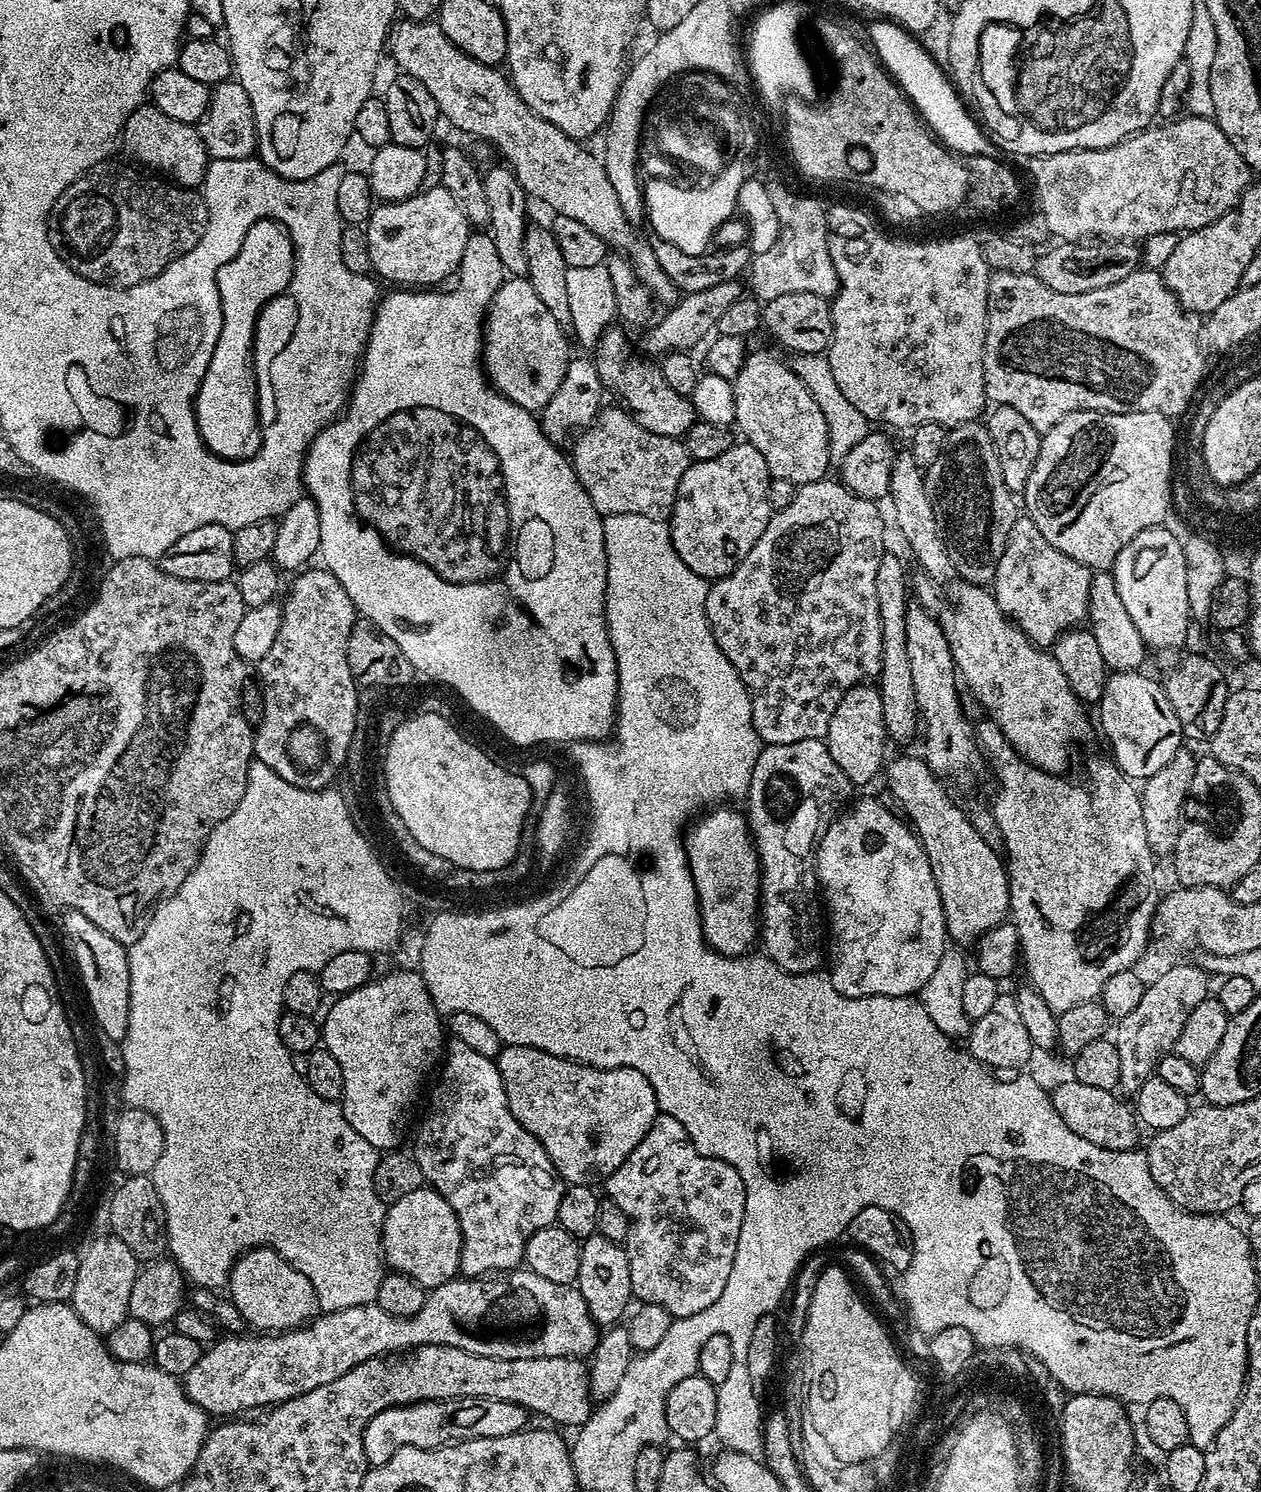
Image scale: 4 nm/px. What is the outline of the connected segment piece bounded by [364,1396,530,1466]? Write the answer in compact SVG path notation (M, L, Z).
M462 1396L458 1400L423 1400L420 1404L399 1404L393 1408L382 1410L370 1418L364 1431L364 1449L369 1465L375 1466L390 1462L398 1450L406 1446L415 1448L441 1448L446 1443L474 1438L502 1438L506 1434L523 1432L529 1427L530 1413L528 1409L514 1402L502 1402L494 1398L481 1396Z

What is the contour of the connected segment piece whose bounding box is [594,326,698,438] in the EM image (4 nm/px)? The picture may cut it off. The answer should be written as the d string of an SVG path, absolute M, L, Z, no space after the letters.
M620 326L607 328L600 341L594 346L596 369L602 378L605 389L617 396L619 403L636 417L638 426L650 430L650 434L662 434L666 438L683 438L698 419L696 407L689 397L678 394L666 386L659 367L655 363L643 364L638 357L632 356L632 344Z

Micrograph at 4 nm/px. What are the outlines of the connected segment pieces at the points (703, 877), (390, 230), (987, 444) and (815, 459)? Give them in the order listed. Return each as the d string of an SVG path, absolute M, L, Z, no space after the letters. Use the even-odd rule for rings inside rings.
M732 806L709 811L691 825L686 847L688 869L696 887L696 901L700 904L704 939L723 956L745 955L751 949L748 947L758 940L761 902L760 856L748 831L747 815L743 811L735 812Z
M428 186L405 200L377 203L372 209L371 218L368 219L366 231L371 271L381 281L389 280L392 286L407 286L412 290L424 290L429 286L443 285L440 283L459 269L470 235L470 225L466 214L462 214L458 202L443 186L436 186L436 188Z
M973 422L971 424L958 424L954 428L948 429L948 437L942 446L942 454L938 454L938 458L934 458L934 462L924 472L924 485L928 491L930 498L930 506L934 510L934 518L940 527L940 536L944 540L946 550L950 554L950 562L954 569L955 575L966 584L978 584L981 586L988 586L996 579L996 571L998 570L998 558L1002 558L1002 550L1006 550L1006 538L1010 534L1010 526L1014 526L1016 517L1018 515L1017 497L1006 486L1006 482L1002 482L1002 466L998 466L998 454L994 450L994 442L990 442L990 434L987 427L983 423Z
M749 351L744 365L732 381L734 390L735 427L745 441L766 458L769 477L786 478L794 485L825 479L828 467L828 431L826 418L818 410L818 402L802 386L802 378L794 374L791 363L779 360L772 352Z

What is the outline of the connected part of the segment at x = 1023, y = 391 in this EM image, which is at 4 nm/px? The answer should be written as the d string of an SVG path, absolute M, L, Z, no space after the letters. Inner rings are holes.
M1141 267L1122 278L1122 282L1114 282L1114 286L1102 286L1102 290L1086 290L1086 294L1058 294L1058 290L1050 290L1050 286L1042 283L1032 272L992 272L988 277L984 395L993 405L1014 406L1014 410L1021 412L1026 417L1026 422L1030 422L1030 426L1034 426L1041 434L1050 431L1056 423L1072 412L1157 412L1169 418L1177 418L1176 416L1182 415L1187 408L1187 412L1189 411L1198 392L1196 387L1204 380L1203 351L1205 352L1202 347L1201 317L1188 312L1180 305L1159 271Z

